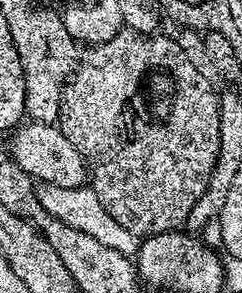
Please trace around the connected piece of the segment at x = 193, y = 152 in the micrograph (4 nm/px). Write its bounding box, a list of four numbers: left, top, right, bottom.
[57,29,220,237]

